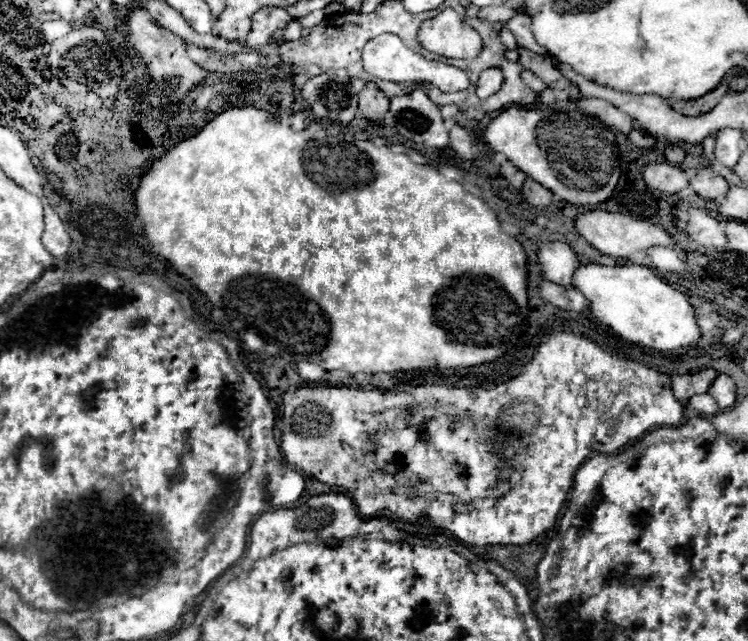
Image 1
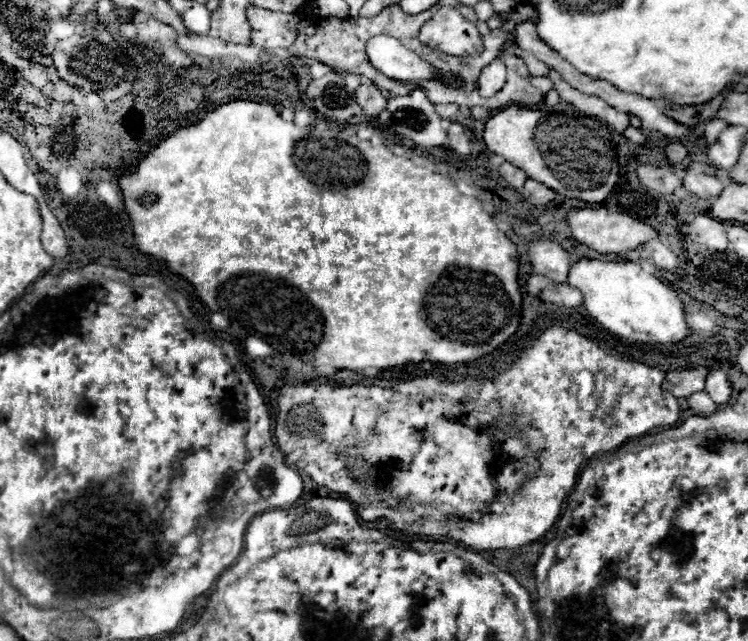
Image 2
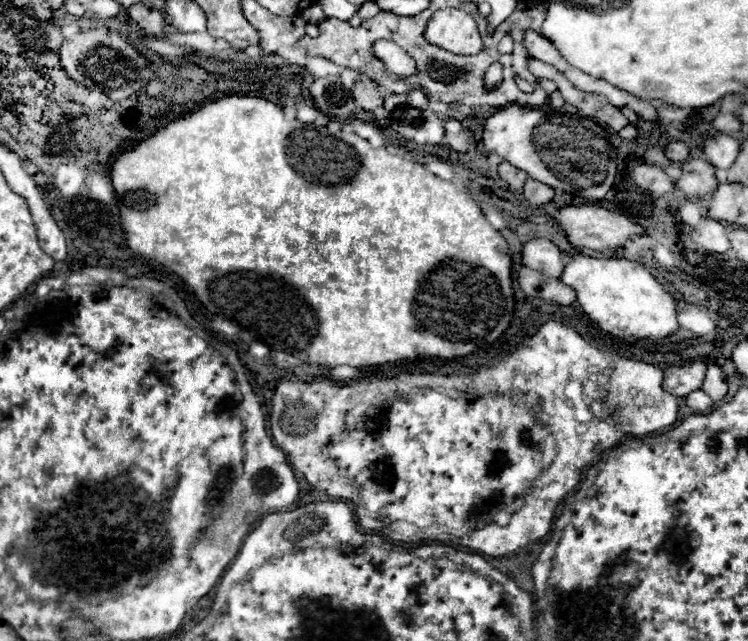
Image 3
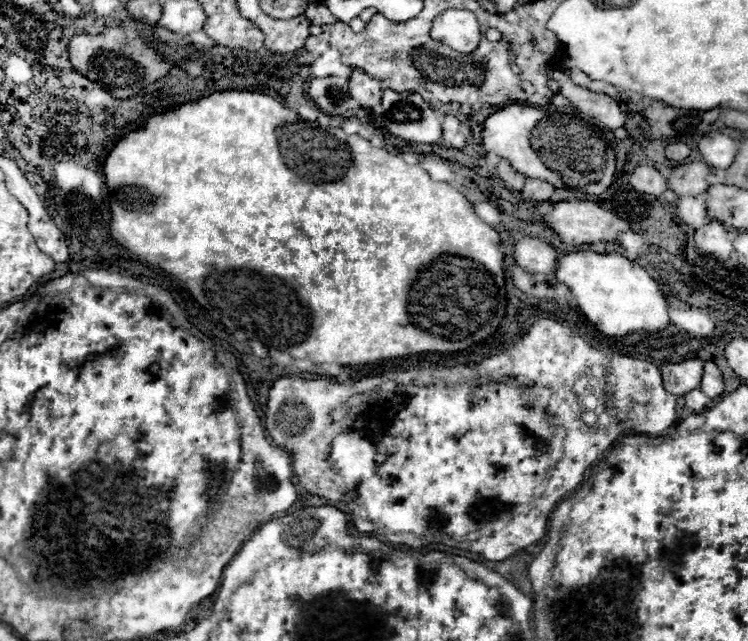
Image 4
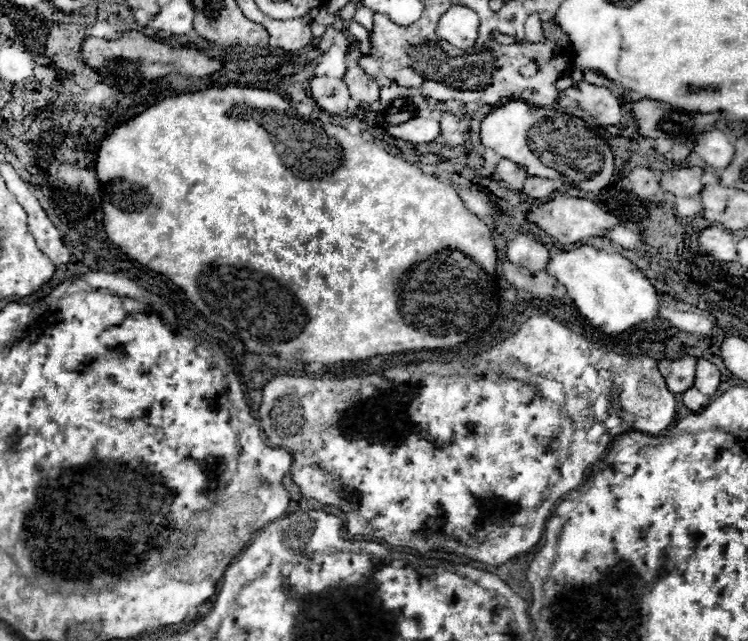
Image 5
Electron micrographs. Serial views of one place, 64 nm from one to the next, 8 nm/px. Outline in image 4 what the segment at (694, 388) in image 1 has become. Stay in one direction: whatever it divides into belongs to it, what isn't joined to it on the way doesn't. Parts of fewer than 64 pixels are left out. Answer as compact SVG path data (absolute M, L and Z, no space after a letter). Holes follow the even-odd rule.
M698 358L686 360L682 364L664 364L664 366L660 366L664 388L674 396L688 394L690 390L700 386L702 368L704 368L704 362L698 360Z

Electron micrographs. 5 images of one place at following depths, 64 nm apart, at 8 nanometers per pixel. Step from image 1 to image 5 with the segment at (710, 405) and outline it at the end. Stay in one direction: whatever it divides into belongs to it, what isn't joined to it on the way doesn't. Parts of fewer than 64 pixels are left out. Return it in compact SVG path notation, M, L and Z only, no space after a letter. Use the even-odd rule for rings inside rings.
M696 388L686 390L682 396L684 396L684 406L690 408L692 412L702 412L702 410L708 406L708 402L710 402L710 398L704 396L704 394L702 394L700 390L696 390Z

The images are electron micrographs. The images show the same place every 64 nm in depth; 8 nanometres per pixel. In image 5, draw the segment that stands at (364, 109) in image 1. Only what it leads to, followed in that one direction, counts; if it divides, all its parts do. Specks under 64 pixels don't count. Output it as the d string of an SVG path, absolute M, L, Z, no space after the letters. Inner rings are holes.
M358 56L356 58L346 58L346 76L344 76L344 82L350 90L350 96L358 102L378 102L378 96L380 96L380 86L378 82L368 76L360 66L358 66Z

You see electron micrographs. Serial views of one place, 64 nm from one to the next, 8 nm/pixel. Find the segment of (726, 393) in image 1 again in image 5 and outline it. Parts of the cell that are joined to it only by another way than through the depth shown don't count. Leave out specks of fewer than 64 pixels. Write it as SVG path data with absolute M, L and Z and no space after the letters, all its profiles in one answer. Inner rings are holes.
M702 358L702 360L698 360L698 368L696 370L698 370L698 374L696 374L694 388L702 390L702 394L706 394L706 396L712 396L718 390L718 386L720 386L718 368L712 362Z

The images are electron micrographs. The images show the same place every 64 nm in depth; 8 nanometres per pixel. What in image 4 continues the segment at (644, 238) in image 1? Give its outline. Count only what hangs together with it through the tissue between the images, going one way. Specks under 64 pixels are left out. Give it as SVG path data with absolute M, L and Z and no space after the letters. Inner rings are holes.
M568 200L556 202L550 216L544 216L548 226L562 238L564 244L580 246L580 244L598 244L598 242L616 242L616 238L630 230L630 224L624 218L618 218L610 210L604 210L596 202L590 200Z

